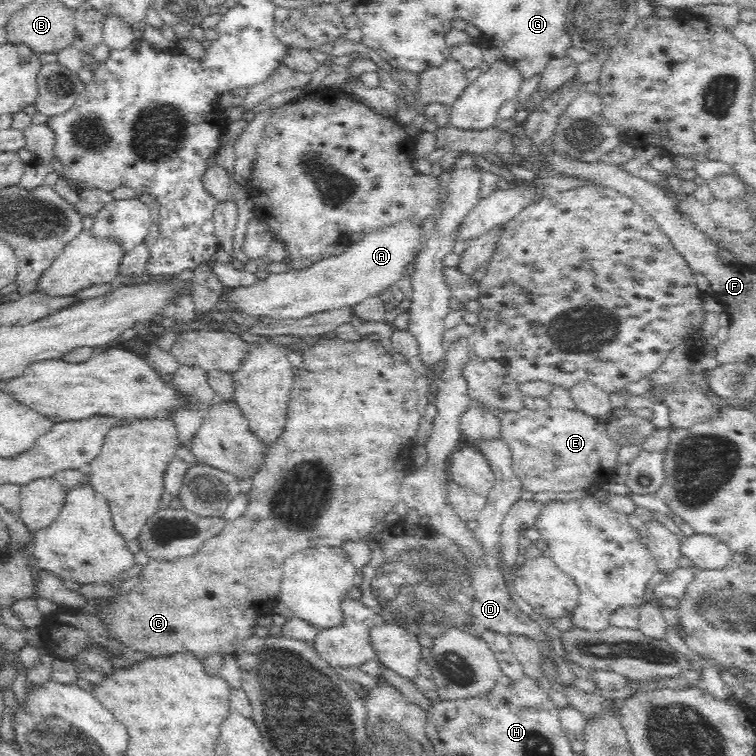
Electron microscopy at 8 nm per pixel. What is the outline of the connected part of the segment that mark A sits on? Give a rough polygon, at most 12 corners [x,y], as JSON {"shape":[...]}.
{"shape":[[416,212],[226,298],[257,317],[355,307],[406,274]]}

